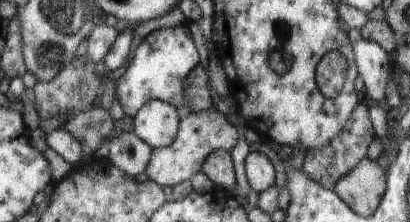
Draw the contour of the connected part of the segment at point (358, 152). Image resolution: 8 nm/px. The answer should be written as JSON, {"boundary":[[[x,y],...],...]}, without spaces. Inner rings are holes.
{"boundary":[[[365,101],[364,105],[356,108],[345,124],[344,130],[332,142],[322,149],[308,149],[305,156],[304,172],[310,174],[316,182],[327,189],[333,189],[344,176],[361,163],[362,159],[370,156],[370,144],[374,144],[374,120],[370,119],[370,102]]]}

